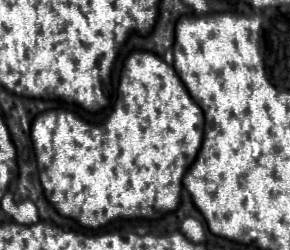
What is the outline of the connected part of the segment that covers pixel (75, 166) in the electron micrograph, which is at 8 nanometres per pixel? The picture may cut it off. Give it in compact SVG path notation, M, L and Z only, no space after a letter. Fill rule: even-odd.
M134 50L126 60L118 82L114 110L98 124L88 124L70 110L48 110L38 114L32 124L32 144L40 182L46 198L68 218L78 220L84 228L100 228L116 218L158 218L176 210L180 202L182 178L202 144L204 114L188 96L174 68L158 54Z

